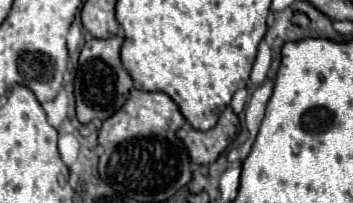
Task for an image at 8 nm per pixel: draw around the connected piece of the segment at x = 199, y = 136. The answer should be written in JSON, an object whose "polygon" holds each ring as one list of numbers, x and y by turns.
{"polygon":[[227,106,225,112,219,116,219,122,217,122,215,128,211,128,207,132,201,132,201,130,195,130,193,126,185,124,183,128,179,128,177,136,187,144,191,162,211,164,233,142,233,138,237,134,237,126,239,126,239,118]]}

